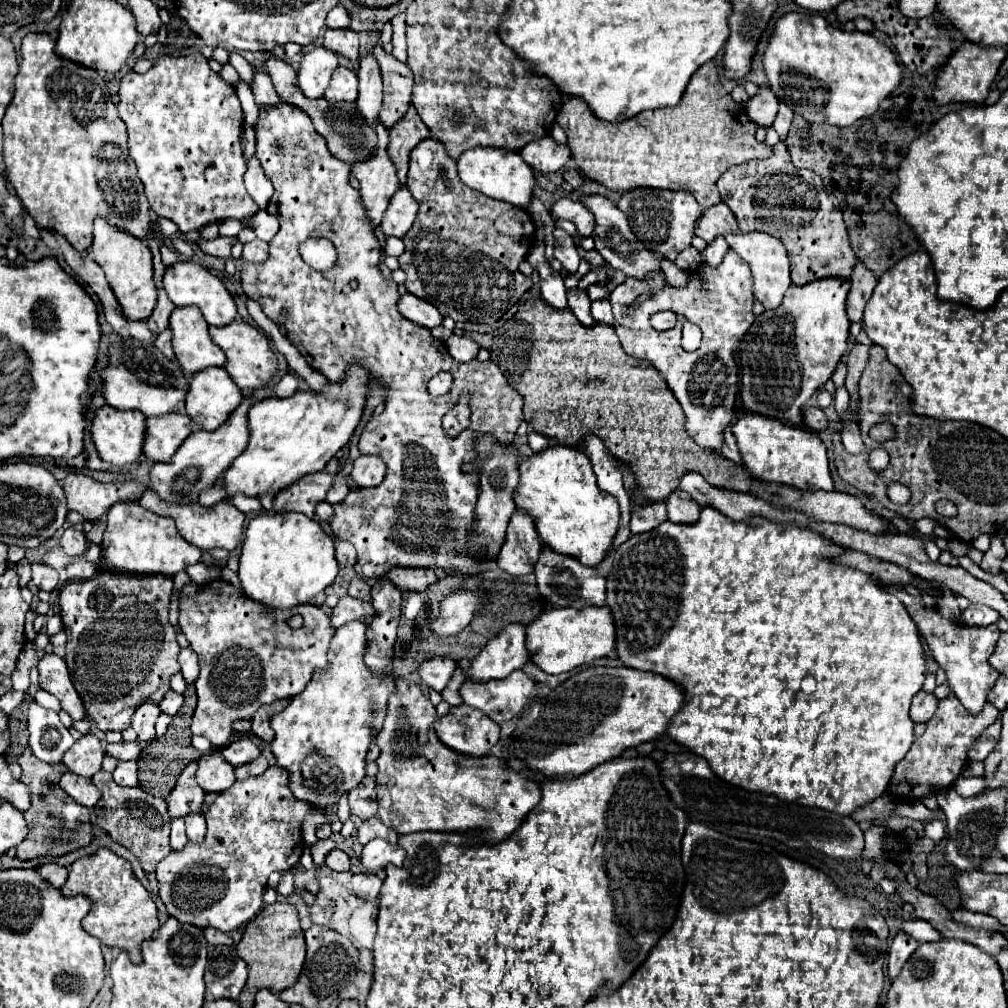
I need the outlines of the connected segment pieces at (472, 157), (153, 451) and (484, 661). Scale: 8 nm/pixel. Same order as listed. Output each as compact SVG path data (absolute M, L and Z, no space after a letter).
M468 149L458 157L458 177L470 187L476 189L488 197L508 201L518 207L528 207L528 201L532 197L532 185L534 185L534 171L526 161L522 161L520 153L506 153L506 149Z
M184 413L146 419L144 453L152 461L170 461L178 447L192 433L192 419Z
M522 623L506 625L492 641L488 641L482 653L474 657L464 675L474 677L476 681L486 681L504 679L522 669L530 661L530 651L526 649L526 629L528 625Z

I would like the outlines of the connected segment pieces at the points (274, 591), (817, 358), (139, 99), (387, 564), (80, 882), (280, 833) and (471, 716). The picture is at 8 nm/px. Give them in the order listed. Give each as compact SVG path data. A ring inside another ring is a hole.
M262 513L246 529L238 577L246 595L276 609L292 609L310 603L338 575L336 551L318 521L302 513Z
M826 277L826 279L818 279L818 281L812 281L810 285L802 285L802 287L796 287L792 285L786 295L784 295L784 301L782 305L774 311L764 311L762 315L756 317L756 321L752 323L752 327L748 329L746 337L742 339L740 347L738 347L738 365L740 365L740 407L746 409L746 411L752 411L752 413L760 413L760 415L766 415L766 417L772 417L772 419L778 419L778 421L786 421L786 423L800 423L802 421L802 415L800 415L800 407L812 397L812 393L816 389L820 389L834 373L838 361L842 359L842 355L846 353L848 349L848 337L850 337L850 319L846 315L846 297L848 297L848 291L850 291L850 281L842 281L840 277Z
M202 53L180 55L180 57L158 55L154 67L148 73L130 71L130 73L124 75L120 91L118 91L118 97L120 97L118 113L120 113L120 117L122 117L122 121L126 123L126 129L128 129L128 151L130 151L130 157L134 159L134 163L136 163L138 177L144 183L144 193L146 193L150 209L156 213L156 217L166 217L166 219L174 221L180 227L180 231L186 233L186 231L202 229L202 227L206 227L210 223L222 223L226 219L244 219L244 217L250 217L250 215L254 215L258 211L258 205L252 201L252 197L246 193L246 187L244 187L246 163L244 163L242 149L240 149L240 133L242 133L242 125L244 125L244 113L242 113L240 101L236 97L234 87L224 83L222 77L208 67L208 59Z
M282 99L276 105L260 107L254 131L256 157L260 159L266 177L274 185L274 195L266 211L278 219L280 231L268 243L270 257L264 263L242 263L240 281L244 293L262 305L266 317L276 323L284 323L292 345L296 345L312 369L326 375L332 383L342 383L346 379L346 369L350 365L360 365L372 377L380 379L380 388L384 391L384 411L366 423L358 447L360 453L378 455L384 459L388 467L386 477L378 487L350 491L342 503L334 505L332 531L340 541L348 541L356 547L358 561L354 571L366 579L382 579L390 569L402 565L432 567L442 571L472 569L484 561L482 555L466 553L466 541L470 541L472 523L476 521L474 509L478 501L478 475L466 473L462 465L476 459L472 447L474 433L492 433L502 443L514 441L516 429L522 421L522 397L508 383L496 363L478 359L458 363L448 355L448 351L446 355L442 353L442 341L432 337L428 329L418 327L400 315L396 307L400 297L396 283L384 279L378 267L382 261L382 245L374 233L374 225L366 221L366 209L362 209L358 189L350 185L352 169L328 151L326 141L322 141L322 135L316 133L310 117L306 117L302 109L296 105L286 105ZM312 237L326 237L334 241L338 249L338 261L334 269L320 273L302 261L298 245ZM282 309L288 311L284 319L280 315ZM440 371L450 371L454 375L454 385L446 395L432 399L426 385L432 375ZM464 389L470 391L470 427L464 429L458 437L448 437L442 427L442 417L458 405Z
M106 847L98 849L94 855L80 857L78 861L74 861L70 865L70 875L68 875L66 883L62 885L60 893L66 897L76 895L76 893L86 895L92 901L92 909L86 915L86 919L82 921L82 927L90 935L98 937L104 945L120 947L120 949L128 951L132 963L142 961L142 953L140 953L142 941L150 939L152 933L160 927L158 917L156 917L158 911L152 901L152 895L136 879L130 863L124 857L116 855L114 851L110 851Z
M270 767L266 773L250 779L238 779L230 789L218 793L216 801L204 813L208 823L208 833L202 845L188 843L182 851L170 853L156 869L160 883L160 899L166 905L166 911L176 917L180 923L192 923L198 927L214 927L220 931L234 931L248 923L264 907L264 891L268 887L270 873L290 871L300 863L304 841L302 841L302 823L304 817L312 811L324 813L322 807L314 807L306 801L298 801L288 787L288 773Z
M466 703L450 707L444 717L436 719L434 729L442 743L472 757L486 755L500 739L498 723Z

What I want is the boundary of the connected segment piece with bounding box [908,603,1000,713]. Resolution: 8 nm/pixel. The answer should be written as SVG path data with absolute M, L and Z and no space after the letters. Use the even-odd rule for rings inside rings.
M914 603L908 605L908 611L912 619L916 621L920 633L926 637L932 657L946 671L948 683L954 695L960 699L960 703L966 707L968 713L980 713L984 705L988 703L988 691L994 687L994 681L998 681L1000 677L1000 673L988 663L988 657L990 653L994 653L994 645L1000 637L998 627L996 625L966 627L956 621L944 619L938 611L932 611L932 609L926 609L924 605L914 605Z

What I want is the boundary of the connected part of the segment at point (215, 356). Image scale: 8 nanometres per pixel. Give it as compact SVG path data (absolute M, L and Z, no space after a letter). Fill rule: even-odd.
M194 305L176 307L170 315L174 355L186 373L226 365L226 353L214 345L208 327L200 309Z

